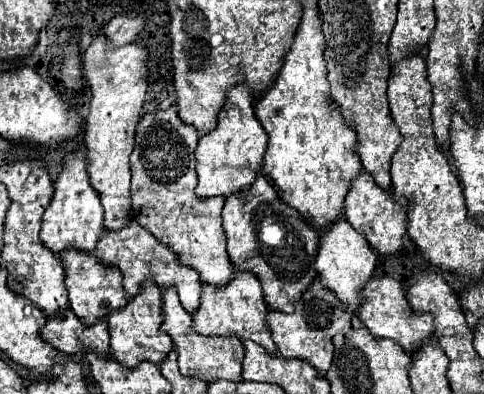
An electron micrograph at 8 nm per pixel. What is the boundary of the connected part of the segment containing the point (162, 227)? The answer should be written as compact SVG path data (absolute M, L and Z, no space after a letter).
M170 106L164 112L148 114L142 122L138 122L134 152L130 154L130 170L132 170L132 208L134 220L146 228L156 240L162 240L180 260L180 264L194 268L200 274L202 284L226 286L234 276L234 266L226 252L226 234L222 228L222 208L224 198L206 198L198 200L196 188L196 170L194 170L194 148L198 144L198 134L192 126L182 124L176 116L176 108Z

